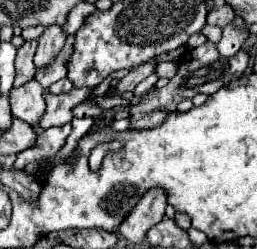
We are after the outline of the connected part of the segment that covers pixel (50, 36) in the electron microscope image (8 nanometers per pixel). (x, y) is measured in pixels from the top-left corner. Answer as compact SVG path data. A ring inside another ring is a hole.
M48 25L46 31L42 33L42 37L38 39L38 51L36 51L36 57L34 57L36 67L50 63L62 51L66 37L68 35L62 31L62 25Z

